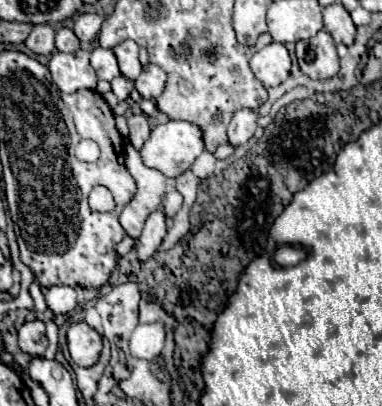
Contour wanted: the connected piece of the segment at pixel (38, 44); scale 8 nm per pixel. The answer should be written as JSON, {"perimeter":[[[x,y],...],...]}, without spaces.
{"perimeter":[[[49,24],[33,26],[29,38],[25,40],[25,46],[35,54],[53,54],[55,52],[55,30]]]}

